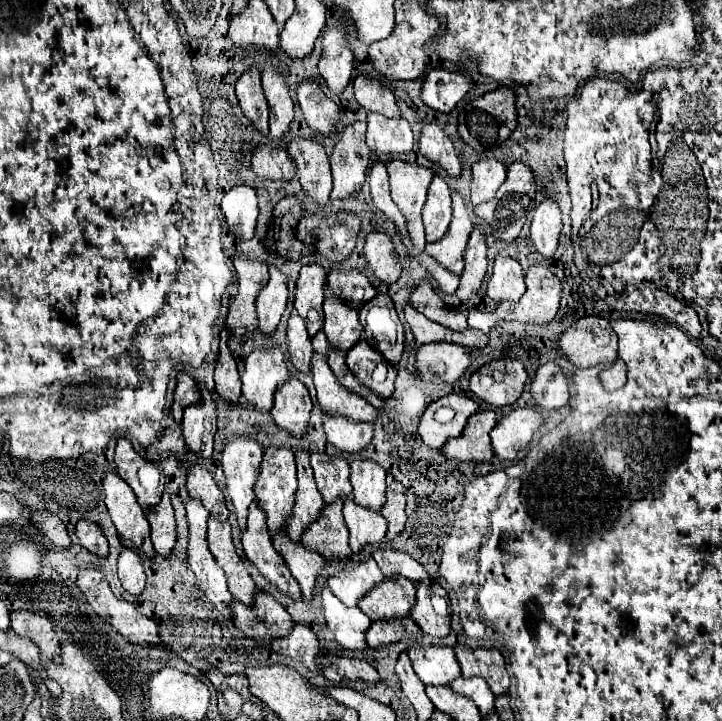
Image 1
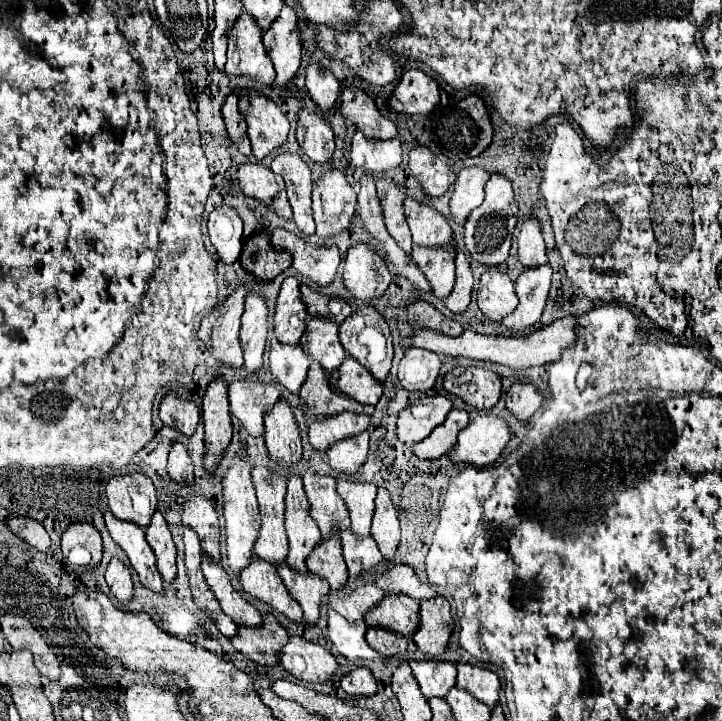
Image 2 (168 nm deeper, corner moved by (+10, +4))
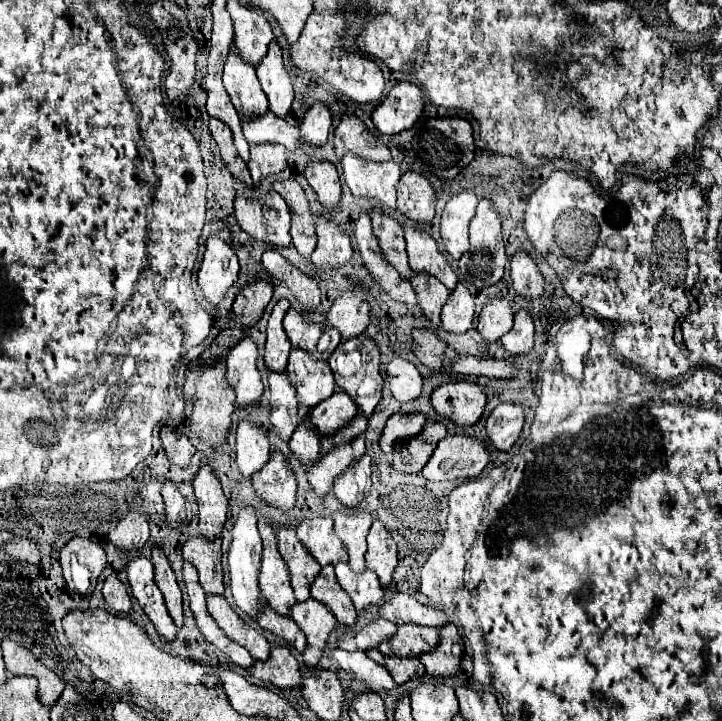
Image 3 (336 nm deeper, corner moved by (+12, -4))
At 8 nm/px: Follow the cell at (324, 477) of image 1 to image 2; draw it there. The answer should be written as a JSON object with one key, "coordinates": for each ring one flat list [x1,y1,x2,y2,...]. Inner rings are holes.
{"coordinates":[[304,471,304,491,310,501,310,515,320,527,322,537,326,539,332,529,348,529,350,519,346,503,336,493,336,479,330,475,318,475,314,471]]}

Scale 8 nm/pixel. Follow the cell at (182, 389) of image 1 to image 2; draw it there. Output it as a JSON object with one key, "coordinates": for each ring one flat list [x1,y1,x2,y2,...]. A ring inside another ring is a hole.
{"coordinates":[[168,393,160,405,160,419,172,429,182,431,184,435,192,435,200,421,200,411,194,401,182,399,176,393]]}

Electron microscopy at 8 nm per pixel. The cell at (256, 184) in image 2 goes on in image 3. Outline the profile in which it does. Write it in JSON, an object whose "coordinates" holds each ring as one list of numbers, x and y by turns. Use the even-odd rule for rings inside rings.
{"coordinates":[[238,197,234,201,236,221,242,231,262,243,272,243,276,247,290,245,290,213,284,209,274,209,270,203,246,201]]}

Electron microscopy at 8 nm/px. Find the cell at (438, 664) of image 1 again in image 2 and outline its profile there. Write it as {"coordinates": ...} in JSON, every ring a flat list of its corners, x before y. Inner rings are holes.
{"coordinates":[[410,659,412,673,426,699,446,697,446,691,456,683,456,665,450,661,426,661]]}

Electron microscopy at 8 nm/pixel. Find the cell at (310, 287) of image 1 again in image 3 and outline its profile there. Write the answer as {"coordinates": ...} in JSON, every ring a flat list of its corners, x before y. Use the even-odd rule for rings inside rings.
{"coordinates":[[282,299,276,303,276,307,272,309,272,315,268,319,268,329,266,329,266,351,264,351,264,363,268,367,268,371,284,371,286,363,288,363,288,355,292,345,288,343,288,335,282,329,282,319,288,311,288,301]]}

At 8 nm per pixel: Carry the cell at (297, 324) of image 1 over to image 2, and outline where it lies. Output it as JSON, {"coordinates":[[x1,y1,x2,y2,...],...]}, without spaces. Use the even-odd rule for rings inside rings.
{"coordinates":[[274,341,270,347,270,369,280,385,290,393,298,393,306,381,310,359,300,345,284,345]]}

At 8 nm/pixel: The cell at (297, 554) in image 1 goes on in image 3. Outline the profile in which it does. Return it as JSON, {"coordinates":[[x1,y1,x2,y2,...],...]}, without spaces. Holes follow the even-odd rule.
{"coordinates":[[314,599,296,603,296,607,292,607,292,619,296,621,296,625,304,631,304,635,308,639,308,647,302,653,304,665,308,669,316,669,318,661,322,657,322,651,326,647,326,641,328,641,330,633,338,627,338,621,328,611,328,607,320,605]]}

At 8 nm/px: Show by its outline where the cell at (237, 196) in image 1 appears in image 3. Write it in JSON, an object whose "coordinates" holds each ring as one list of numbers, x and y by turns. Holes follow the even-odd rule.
{"coordinates":[[220,237,206,241,202,267,198,269,198,285,208,303,218,305,228,289,238,281,238,259]]}

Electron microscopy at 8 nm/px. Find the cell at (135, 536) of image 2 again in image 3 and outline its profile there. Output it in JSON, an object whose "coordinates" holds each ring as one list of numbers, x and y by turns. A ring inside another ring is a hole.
{"coordinates":[[128,553,128,581,132,595,138,599,140,607,148,615,148,619,154,623,158,635,164,641,176,639,176,625,172,623,168,611,164,611,164,599,160,595,160,589,154,583,154,567,148,557,142,553]]}

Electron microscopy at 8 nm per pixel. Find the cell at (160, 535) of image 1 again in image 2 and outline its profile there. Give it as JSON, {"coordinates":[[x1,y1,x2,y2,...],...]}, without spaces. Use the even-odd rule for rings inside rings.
{"coordinates":[[160,511,152,515,150,525,146,527,146,541,156,555,156,565,164,581,174,581,176,577,176,545,172,541,166,519]]}

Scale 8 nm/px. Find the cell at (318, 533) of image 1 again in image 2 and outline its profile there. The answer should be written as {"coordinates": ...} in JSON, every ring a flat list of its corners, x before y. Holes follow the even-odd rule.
{"coordinates":[[332,531,332,535,314,547,314,551,306,559,308,571,314,571,314,575,326,579,332,589,342,589,348,579,348,569,342,557,342,543,338,537,338,531]]}

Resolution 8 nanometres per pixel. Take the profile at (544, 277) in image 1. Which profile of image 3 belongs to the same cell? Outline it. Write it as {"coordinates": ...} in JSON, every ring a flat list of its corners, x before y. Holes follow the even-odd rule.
{"coordinates":[[520,309,514,317,514,327,510,329,510,333,506,333,502,337,502,345,504,349,512,355,526,355,532,351,534,347,534,325,532,325,532,315,530,311]]}

